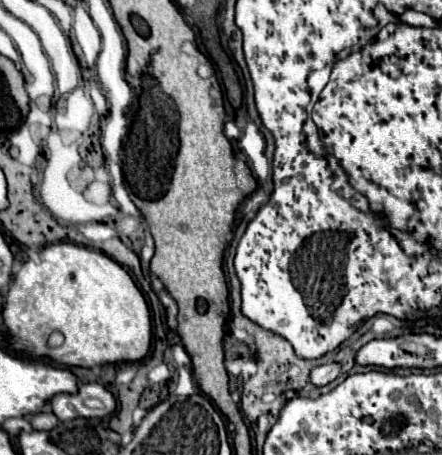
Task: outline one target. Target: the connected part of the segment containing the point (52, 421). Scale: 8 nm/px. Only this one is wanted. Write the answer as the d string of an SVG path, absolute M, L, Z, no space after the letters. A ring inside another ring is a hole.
M40 411L38 415L30 417L30 423L36 431L52 431L58 425L58 419L52 411Z

